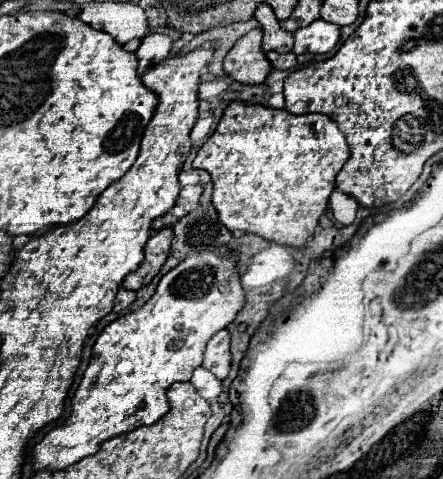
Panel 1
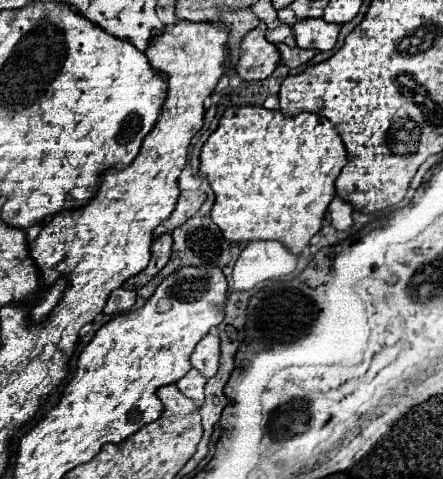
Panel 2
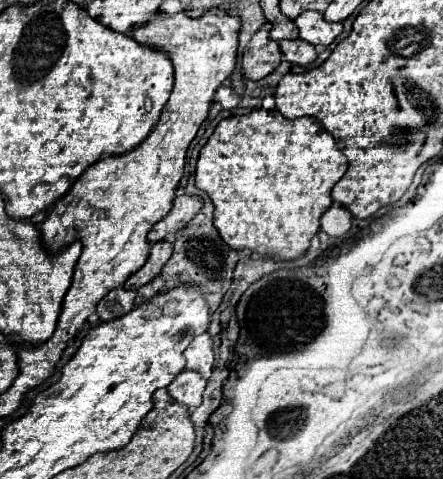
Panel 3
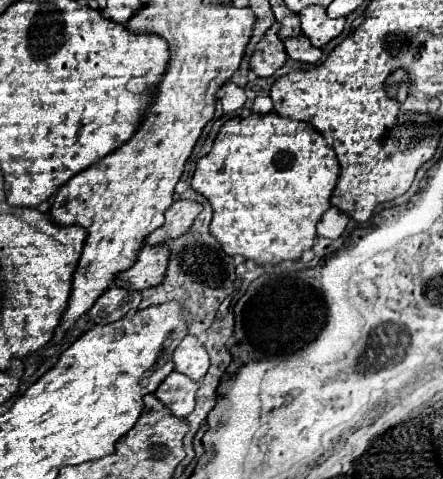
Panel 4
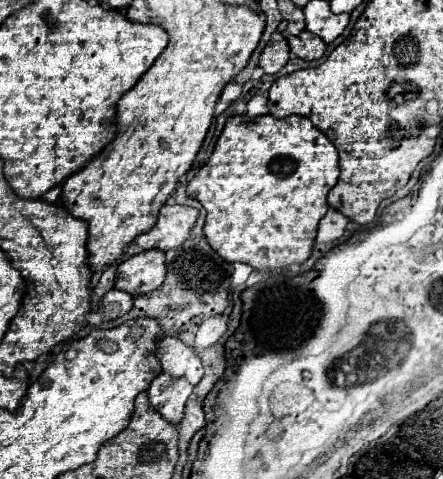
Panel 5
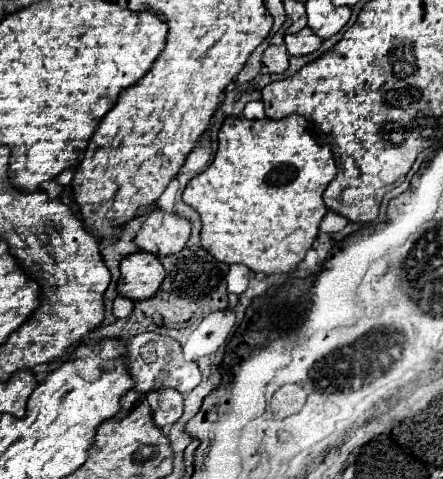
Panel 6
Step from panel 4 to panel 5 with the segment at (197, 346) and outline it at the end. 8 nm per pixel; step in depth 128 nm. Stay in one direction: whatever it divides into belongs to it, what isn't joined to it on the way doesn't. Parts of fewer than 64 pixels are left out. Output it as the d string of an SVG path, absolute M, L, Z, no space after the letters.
M166 336L158 342L158 356L162 362L162 370L172 376L182 376L190 384L198 384L204 370L198 354L192 346L186 346L182 340L174 336Z

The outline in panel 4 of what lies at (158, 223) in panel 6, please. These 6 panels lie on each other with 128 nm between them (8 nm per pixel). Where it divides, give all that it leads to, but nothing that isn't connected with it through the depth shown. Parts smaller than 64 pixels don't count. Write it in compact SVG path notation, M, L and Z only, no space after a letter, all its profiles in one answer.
M176 200L168 210L166 210L166 222L156 228L146 240L144 244L164 244L164 242L172 242L174 238L182 236L184 232L188 232L188 228L192 226L194 218L202 212L202 204L200 202L192 202L192 200Z

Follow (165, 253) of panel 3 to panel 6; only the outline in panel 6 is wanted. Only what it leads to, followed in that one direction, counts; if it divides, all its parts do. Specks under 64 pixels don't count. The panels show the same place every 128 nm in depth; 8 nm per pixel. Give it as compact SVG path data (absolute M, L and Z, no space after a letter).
M136 252L120 262L118 294L132 302L152 298L164 280L160 258L150 252Z

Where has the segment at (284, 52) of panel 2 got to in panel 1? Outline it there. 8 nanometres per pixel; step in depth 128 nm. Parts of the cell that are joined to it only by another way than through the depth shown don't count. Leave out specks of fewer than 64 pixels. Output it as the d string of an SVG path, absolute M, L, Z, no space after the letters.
M266 52L268 62L276 70L292 70L298 66L298 56L288 52L288 54L278 54L278 52Z

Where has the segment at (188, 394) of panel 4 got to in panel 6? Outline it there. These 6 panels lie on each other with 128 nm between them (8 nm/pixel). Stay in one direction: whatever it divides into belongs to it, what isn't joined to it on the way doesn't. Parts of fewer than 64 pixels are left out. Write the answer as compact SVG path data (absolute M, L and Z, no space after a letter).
M160 388L146 394L148 404L154 414L154 422L158 428L164 428L166 424L172 426L184 412L184 396L176 392L176 388Z

